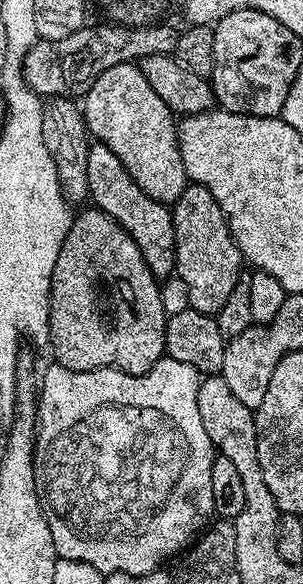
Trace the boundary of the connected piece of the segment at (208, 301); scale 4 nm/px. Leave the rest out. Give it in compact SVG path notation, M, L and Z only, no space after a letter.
M188 184L171 206L176 240L176 271L188 292L187 304L200 312L214 315L226 303L234 283L242 276L242 258L228 229L228 219L218 207L214 195L201 185Z

